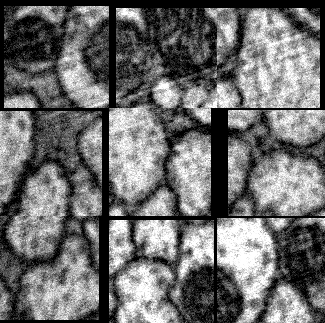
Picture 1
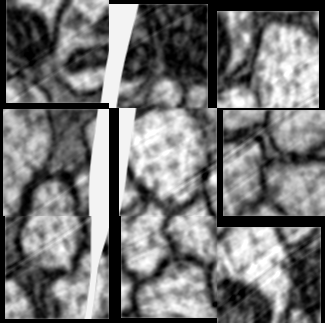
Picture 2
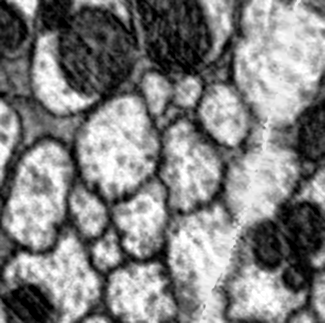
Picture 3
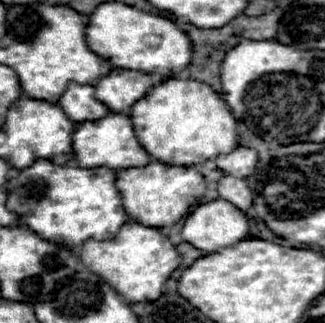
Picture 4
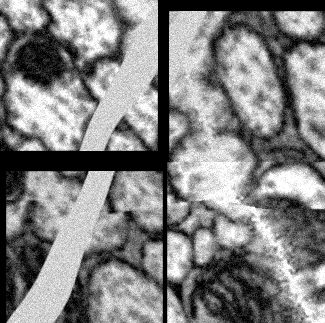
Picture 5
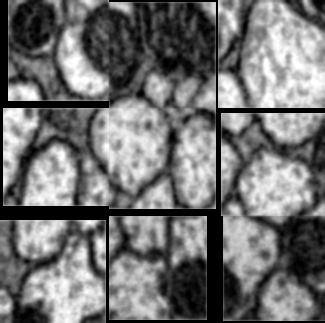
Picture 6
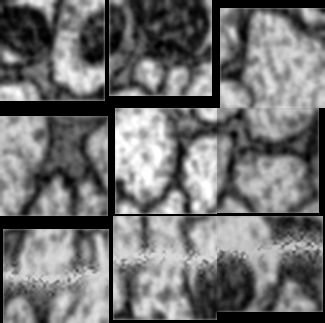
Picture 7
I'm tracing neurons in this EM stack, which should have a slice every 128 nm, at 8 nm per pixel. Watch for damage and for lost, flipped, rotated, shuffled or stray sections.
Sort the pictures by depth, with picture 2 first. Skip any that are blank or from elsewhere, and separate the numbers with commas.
2, 7, 1, 6, 5, 4, 3

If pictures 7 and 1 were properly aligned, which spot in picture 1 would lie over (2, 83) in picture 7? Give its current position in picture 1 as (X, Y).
(14, 96)

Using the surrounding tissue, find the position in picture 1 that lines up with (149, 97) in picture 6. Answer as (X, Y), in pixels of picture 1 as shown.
(157, 103)

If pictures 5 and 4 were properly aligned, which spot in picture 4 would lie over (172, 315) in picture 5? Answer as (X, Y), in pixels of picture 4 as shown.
(270, 256)

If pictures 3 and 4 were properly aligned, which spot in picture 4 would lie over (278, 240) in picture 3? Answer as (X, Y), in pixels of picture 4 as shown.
(72, 271)

